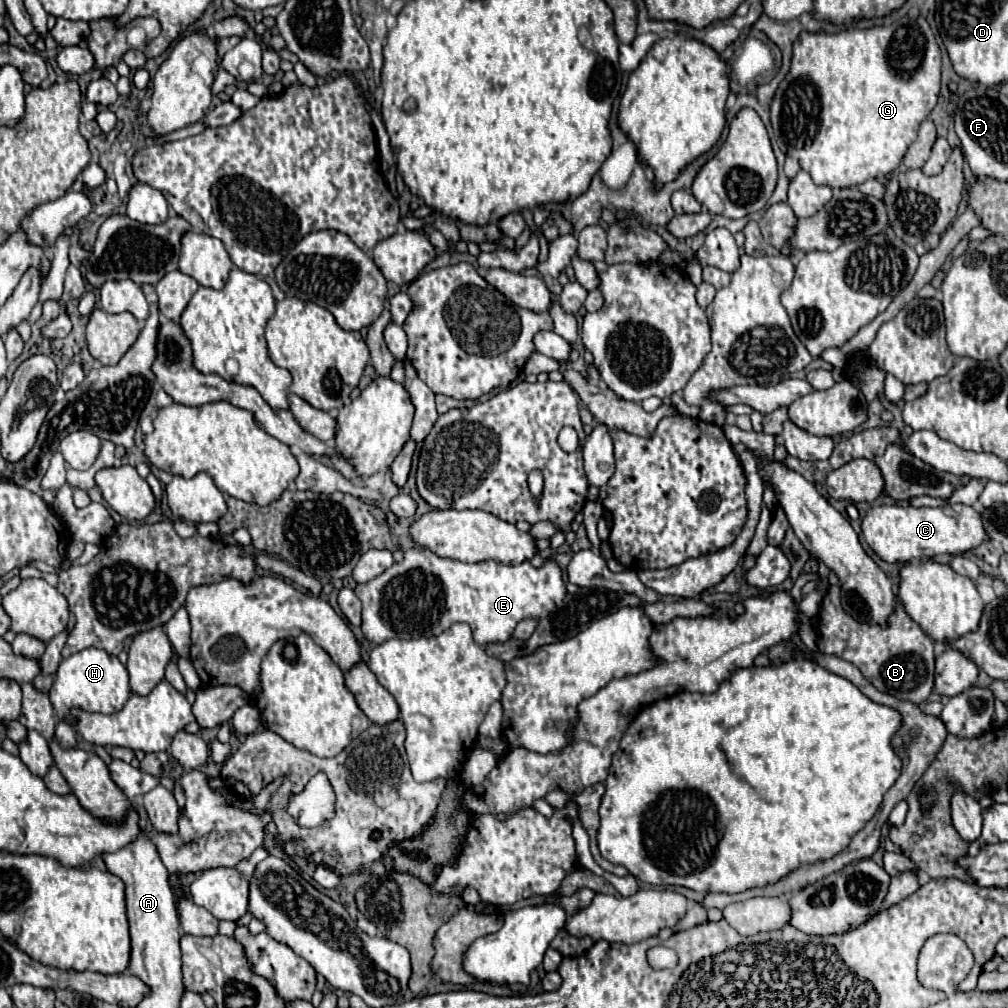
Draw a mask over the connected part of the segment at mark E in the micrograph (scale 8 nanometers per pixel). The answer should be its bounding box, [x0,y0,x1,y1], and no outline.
[356,549,566,645]

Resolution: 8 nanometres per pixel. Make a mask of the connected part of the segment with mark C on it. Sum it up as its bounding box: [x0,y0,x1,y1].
[862,505,988,563]

